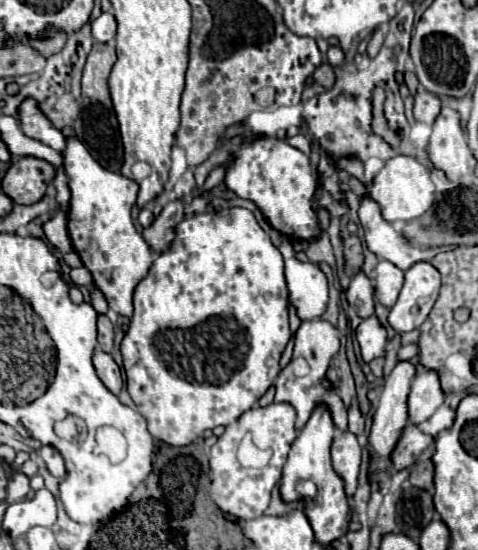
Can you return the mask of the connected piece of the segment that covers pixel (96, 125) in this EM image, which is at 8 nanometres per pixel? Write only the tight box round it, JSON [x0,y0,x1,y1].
[74,43,122,173]

